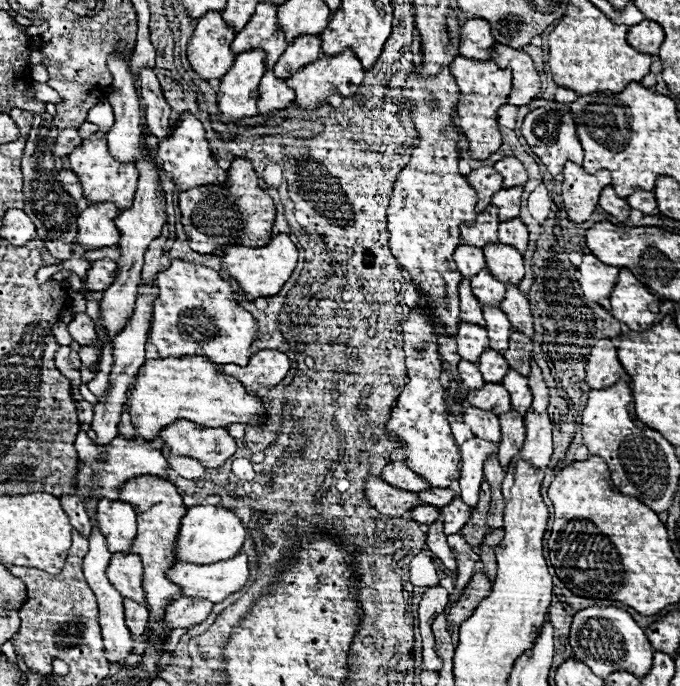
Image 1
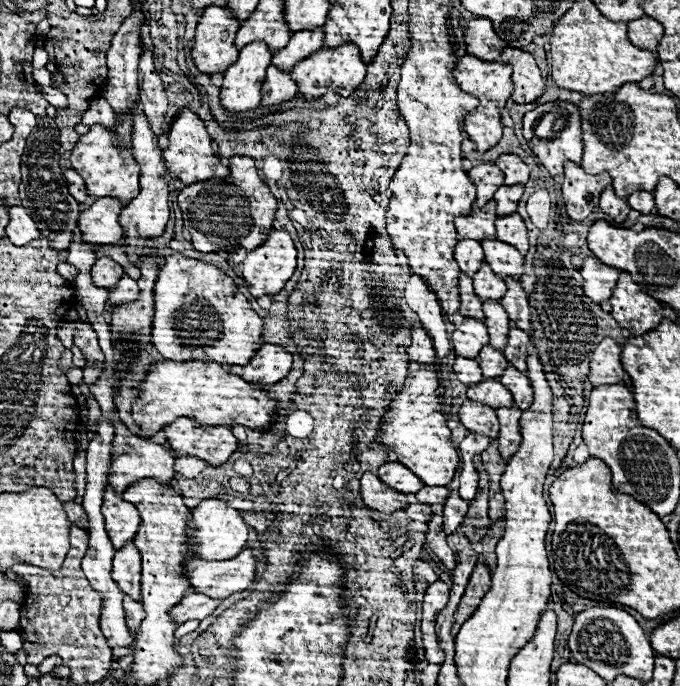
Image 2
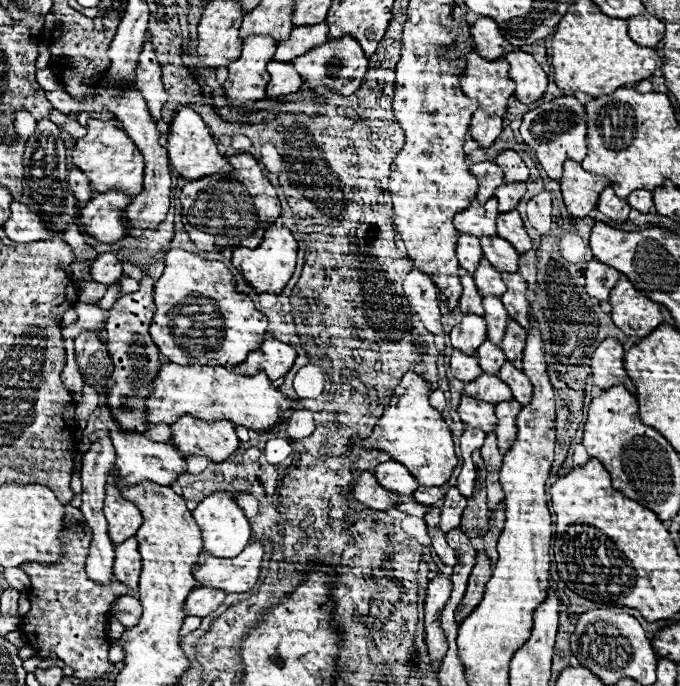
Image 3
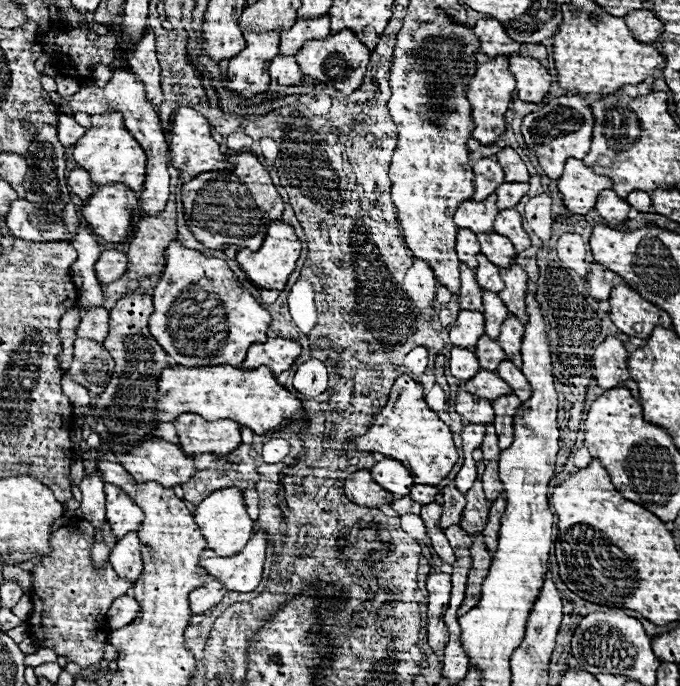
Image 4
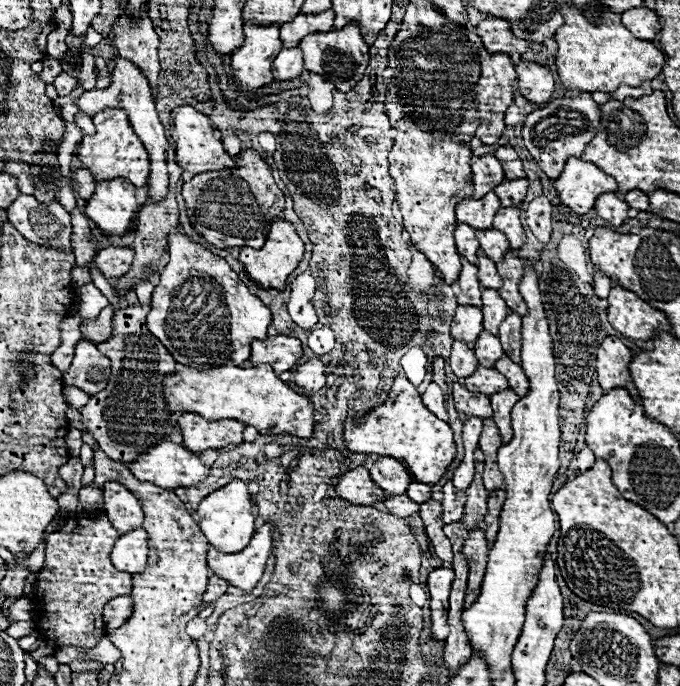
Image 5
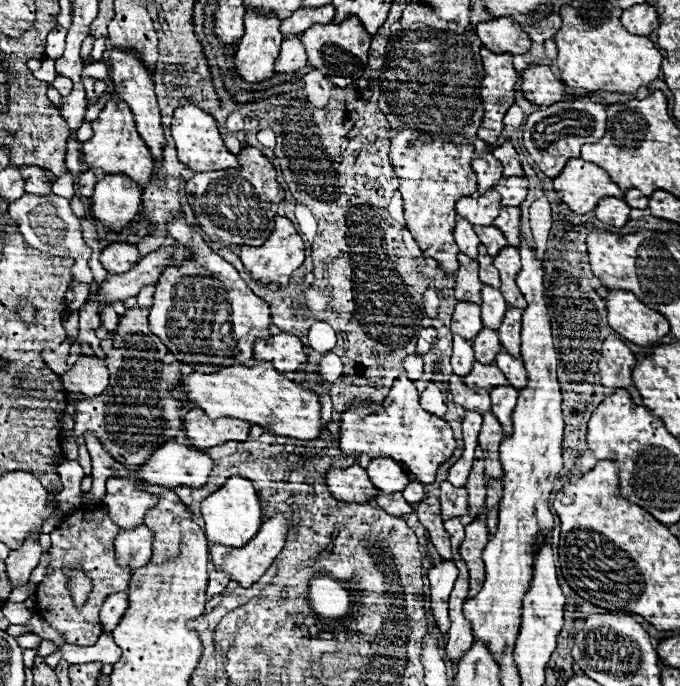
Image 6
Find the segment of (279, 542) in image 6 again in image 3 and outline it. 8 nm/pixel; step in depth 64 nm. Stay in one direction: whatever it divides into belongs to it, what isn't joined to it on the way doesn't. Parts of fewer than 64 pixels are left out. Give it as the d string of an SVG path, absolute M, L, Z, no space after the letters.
M252 542L236 558L216 558L200 552L198 562L192 566L192 576L198 586L220 588L226 594L242 594L258 582L262 544Z

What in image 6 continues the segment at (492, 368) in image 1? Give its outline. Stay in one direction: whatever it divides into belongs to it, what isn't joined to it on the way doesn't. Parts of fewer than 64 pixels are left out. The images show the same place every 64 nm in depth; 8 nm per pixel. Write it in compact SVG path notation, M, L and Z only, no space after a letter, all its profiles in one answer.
M482 328L478 332L478 336L472 342L472 348L474 348L476 360L480 360L480 364L492 364L496 354L500 354L500 350L502 350L498 334L490 328Z

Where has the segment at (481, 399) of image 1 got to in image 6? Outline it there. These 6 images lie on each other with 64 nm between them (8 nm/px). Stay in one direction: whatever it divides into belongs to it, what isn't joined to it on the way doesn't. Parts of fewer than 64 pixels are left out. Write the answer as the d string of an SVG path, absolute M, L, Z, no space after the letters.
M476 362L472 372L468 376L464 376L464 384L468 384L468 388L486 388L486 390L492 390L500 384L508 384L506 376L494 366L486 366L486 364L480 364Z

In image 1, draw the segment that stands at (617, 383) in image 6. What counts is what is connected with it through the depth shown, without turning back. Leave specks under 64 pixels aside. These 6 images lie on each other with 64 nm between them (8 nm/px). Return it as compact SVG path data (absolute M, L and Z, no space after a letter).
M602 338L592 346L590 358L586 362L586 382L590 388L608 388L616 382L630 382L616 356L616 346L610 338Z

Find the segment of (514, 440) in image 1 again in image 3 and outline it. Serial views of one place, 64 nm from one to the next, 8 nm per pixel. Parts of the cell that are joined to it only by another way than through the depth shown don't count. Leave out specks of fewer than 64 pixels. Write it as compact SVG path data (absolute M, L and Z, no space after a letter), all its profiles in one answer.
M516 400L496 404L496 416L498 416L496 436L498 436L500 452L508 452L508 448L512 448L512 444L516 440L516 416L518 416L520 408L522 406Z

